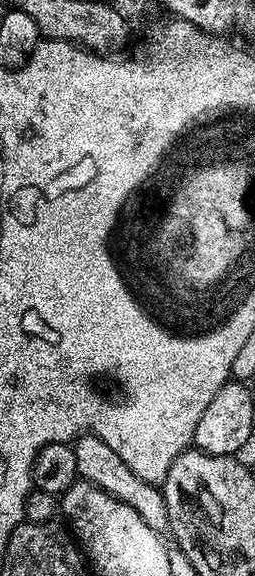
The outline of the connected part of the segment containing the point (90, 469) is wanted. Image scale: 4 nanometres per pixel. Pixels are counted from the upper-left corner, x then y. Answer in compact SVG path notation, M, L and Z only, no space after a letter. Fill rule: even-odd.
M85 432L72 443L72 448L75 452L75 468L80 481L97 486L103 492L115 496L123 504L131 504L131 508L135 508L135 512L143 516L144 523L152 530L161 532L168 527L169 517L164 493L158 487L156 490L153 487L156 485L142 477L138 471L127 468L127 464L119 460L118 454L112 450L111 444L103 444L101 437L94 432Z

